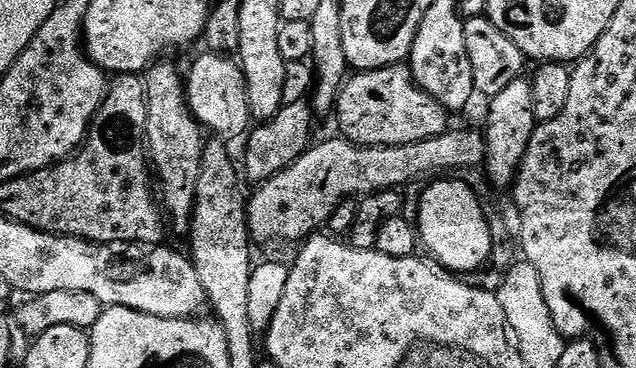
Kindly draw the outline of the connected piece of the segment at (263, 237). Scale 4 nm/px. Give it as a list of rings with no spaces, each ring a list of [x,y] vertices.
[[[449,130],[438,137],[418,141],[410,145],[398,145],[397,147],[360,147],[356,143],[350,143],[343,137],[328,139],[325,143],[317,142],[309,146],[308,152],[294,165],[282,169],[274,177],[270,177],[265,183],[255,188],[256,192],[247,200],[248,234],[258,244],[260,243],[292,243],[303,241],[317,229],[327,224],[328,218],[338,209],[340,203],[355,200],[357,197],[370,195],[374,191],[391,191],[404,189],[415,179],[423,175],[435,176],[437,173],[456,173],[459,167],[479,168],[484,161],[484,136],[477,131]]]

